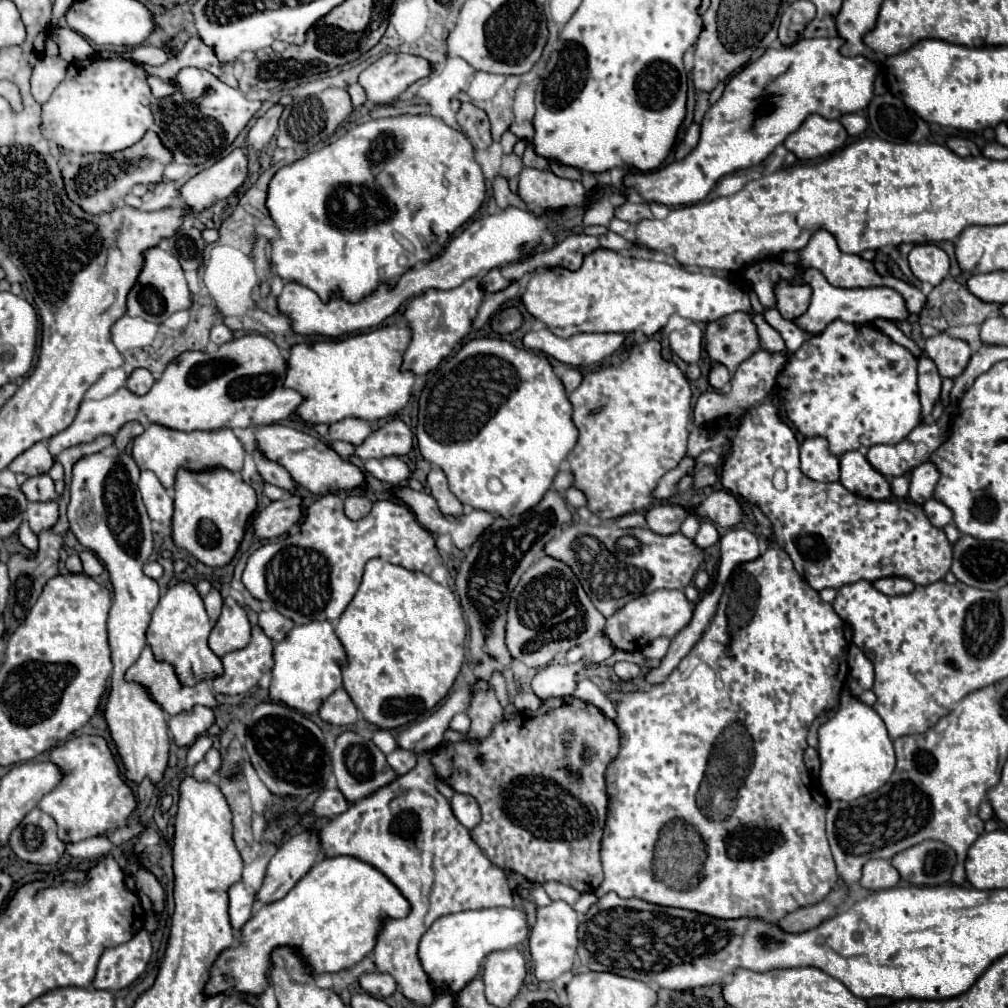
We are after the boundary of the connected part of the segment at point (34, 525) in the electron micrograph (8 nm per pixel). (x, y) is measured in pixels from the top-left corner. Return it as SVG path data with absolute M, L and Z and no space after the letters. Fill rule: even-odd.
M48 501L48 503L30 503L28 511L26 511L26 519L30 523L30 529L40 535L42 531L52 529L58 523L58 503Z

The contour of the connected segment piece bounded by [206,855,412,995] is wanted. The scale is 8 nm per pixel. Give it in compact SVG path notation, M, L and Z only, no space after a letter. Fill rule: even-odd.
M326 857L316 863L286 897L266 903L242 927L238 945L226 949L214 963L206 993L244 991L260 995L266 987L264 973L270 969L270 951L278 945L298 947L312 965L314 975L348 969L374 951L386 919L404 919L410 909L408 899L376 867L356 857Z

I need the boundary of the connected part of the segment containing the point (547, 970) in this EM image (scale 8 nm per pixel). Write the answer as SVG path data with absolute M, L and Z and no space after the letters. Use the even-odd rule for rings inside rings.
M552 901L546 907L536 907L536 923L530 933L530 953L534 975L538 981L554 981L574 965L578 947L578 915L564 901Z

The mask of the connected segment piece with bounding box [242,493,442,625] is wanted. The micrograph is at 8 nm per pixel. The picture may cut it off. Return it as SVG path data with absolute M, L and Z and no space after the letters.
M326 493L308 507L306 519L302 521L300 531L296 535L288 535L286 539L282 539L278 543L266 543L250 555L242 579L244 579L246 589L256 599L270 601L278 613L282 613L284 617L290 617L296 625L304 625L310 621L330 621L332 623L344 613L344 609L352 601L352 597L360 585L364 565L374 557L400 565L408 571L420 571L426 575L430 575L430 571L442 563L438 549L434 545L432 533L426 531L416 521L414 513L406 505L384 499L384 501L378 501L364 519L350 521L344 515L344 501L340 499L340 495Z

